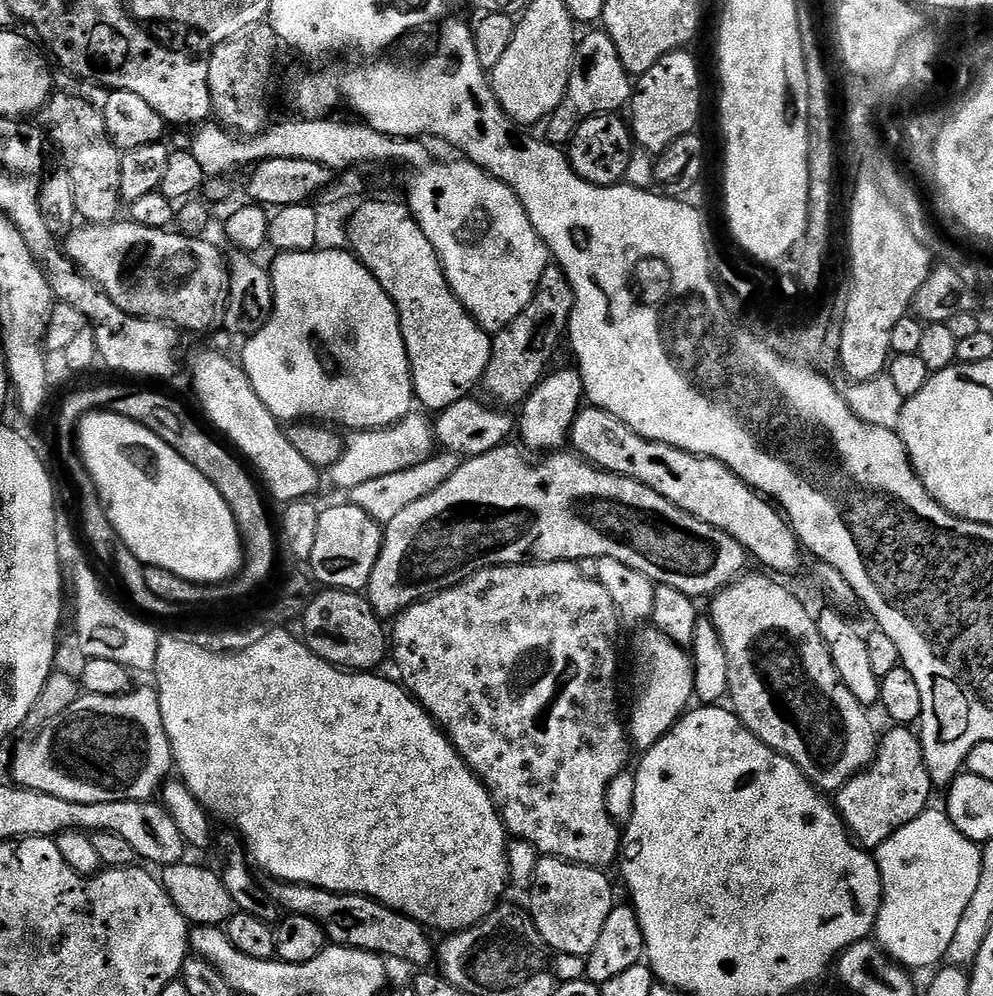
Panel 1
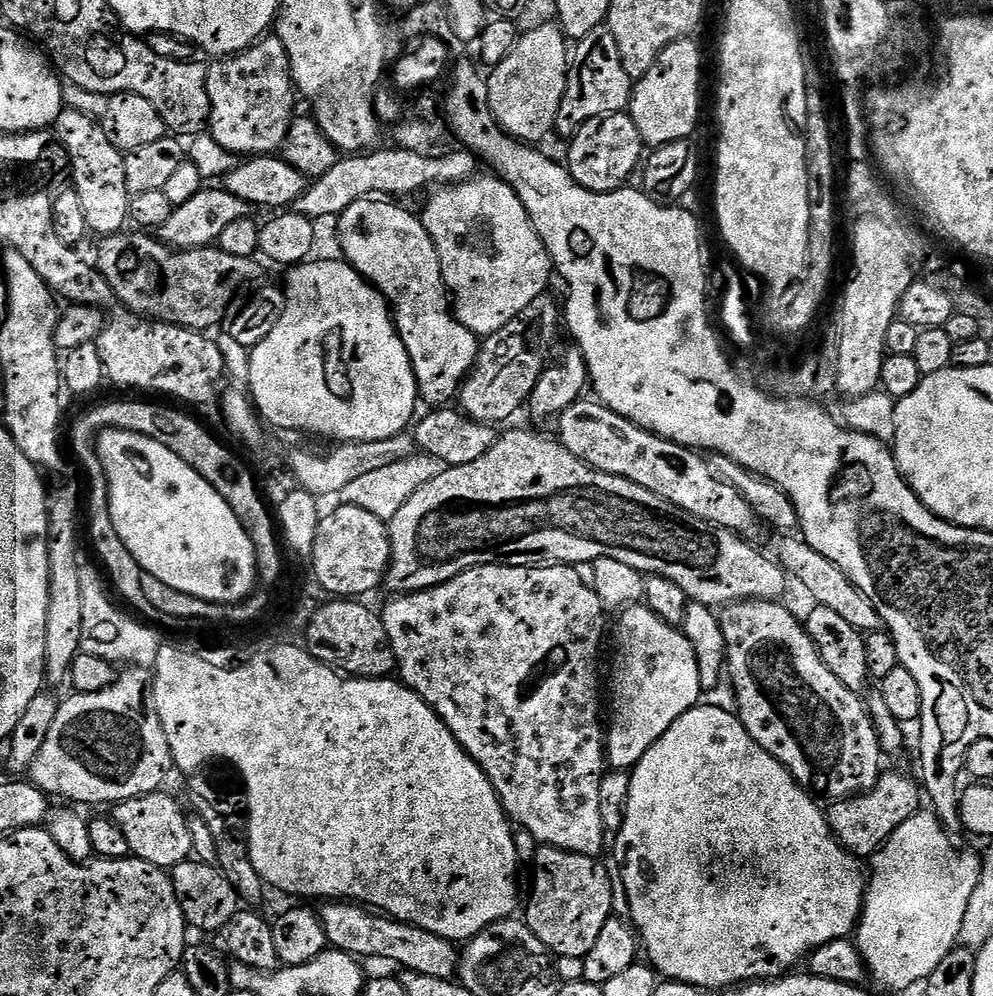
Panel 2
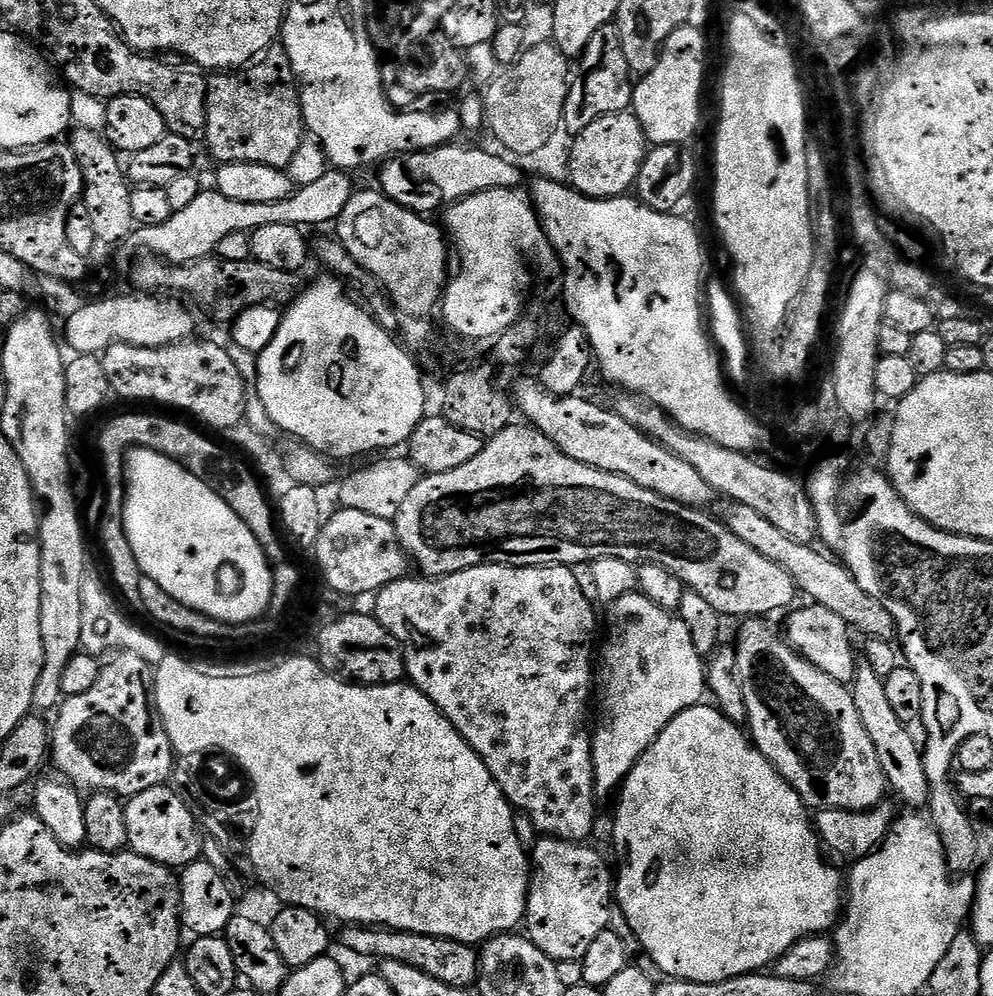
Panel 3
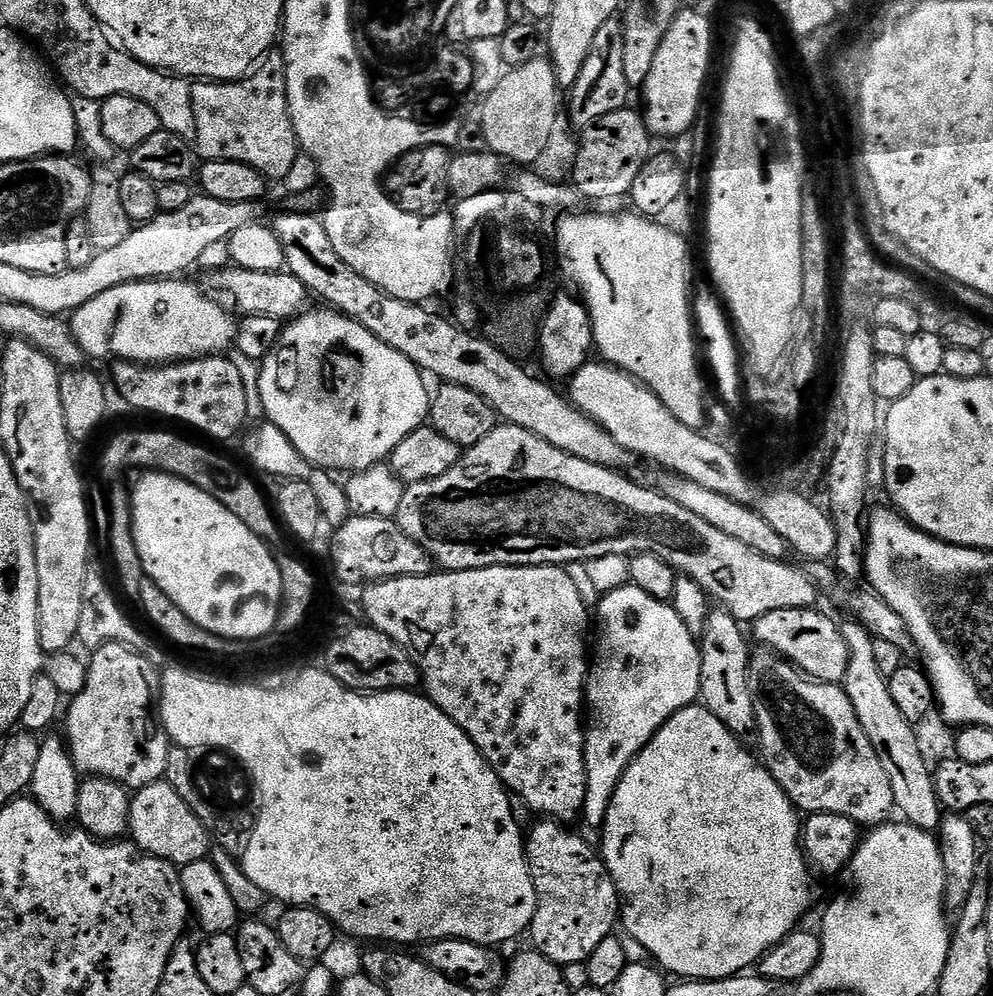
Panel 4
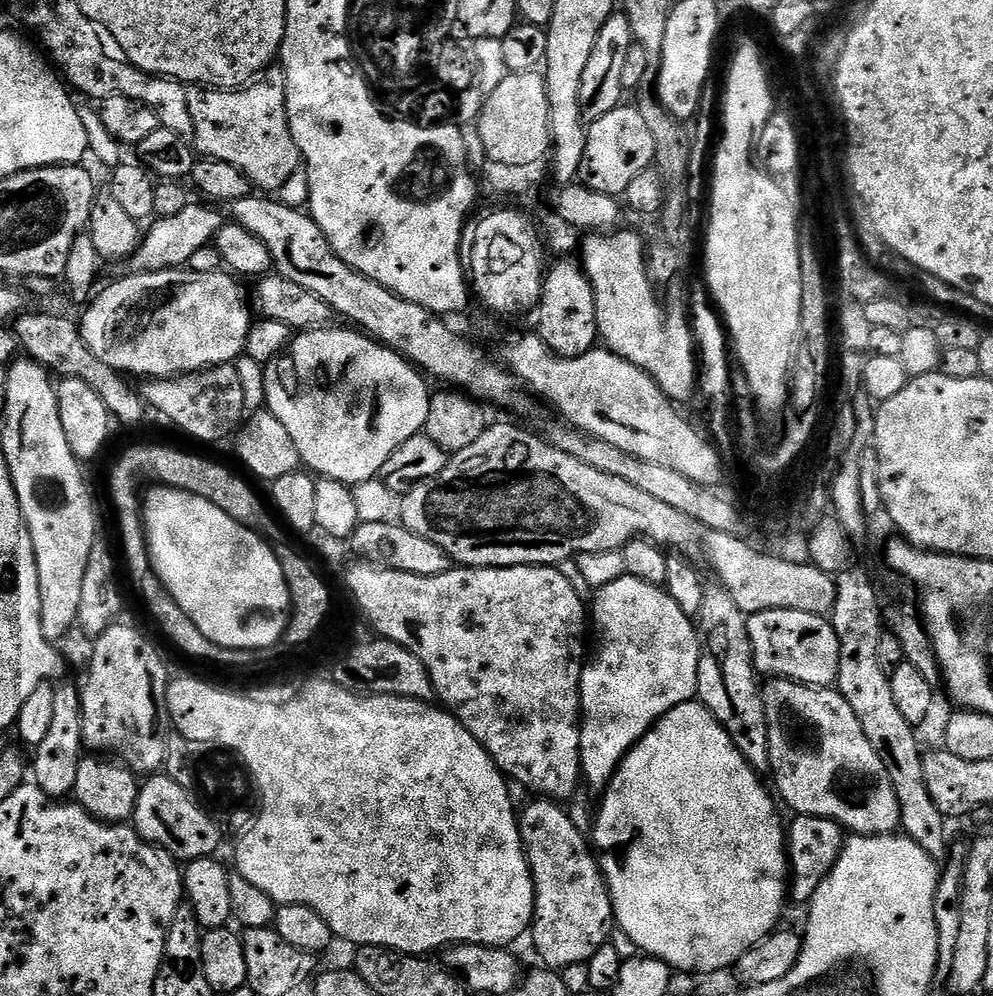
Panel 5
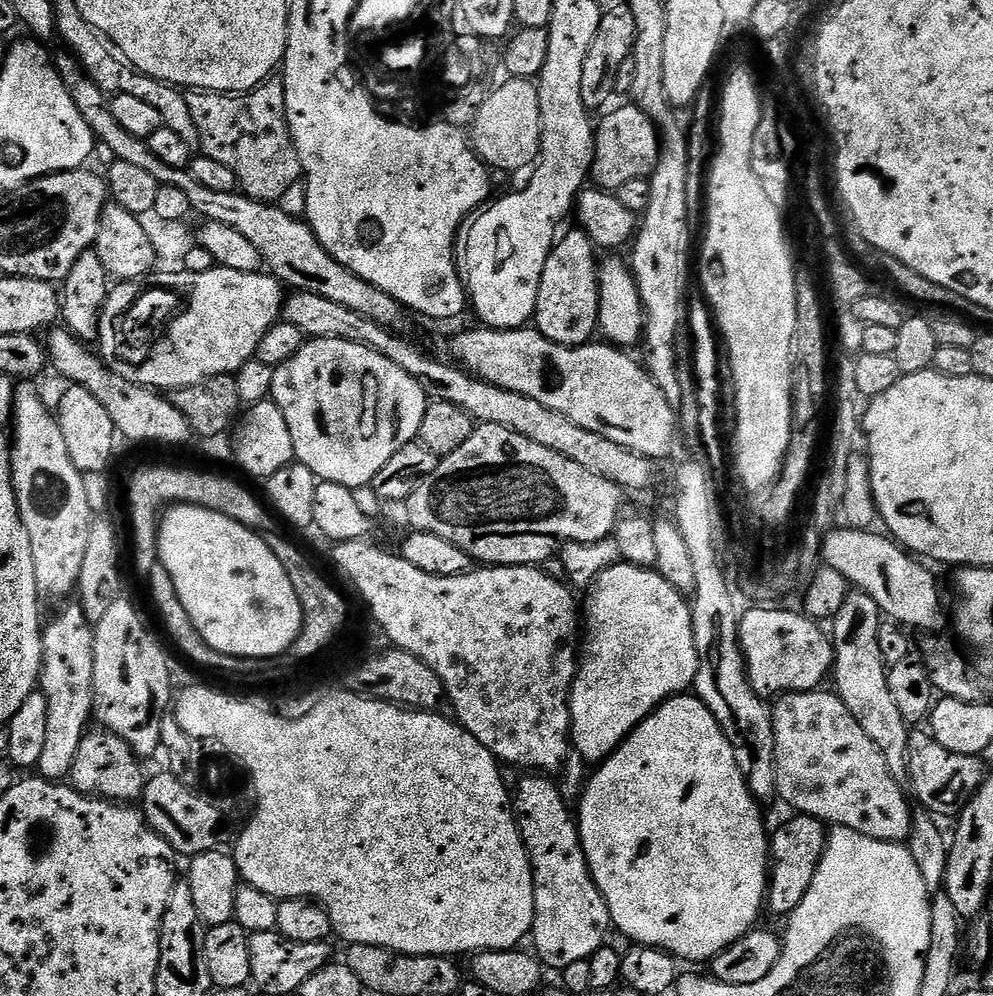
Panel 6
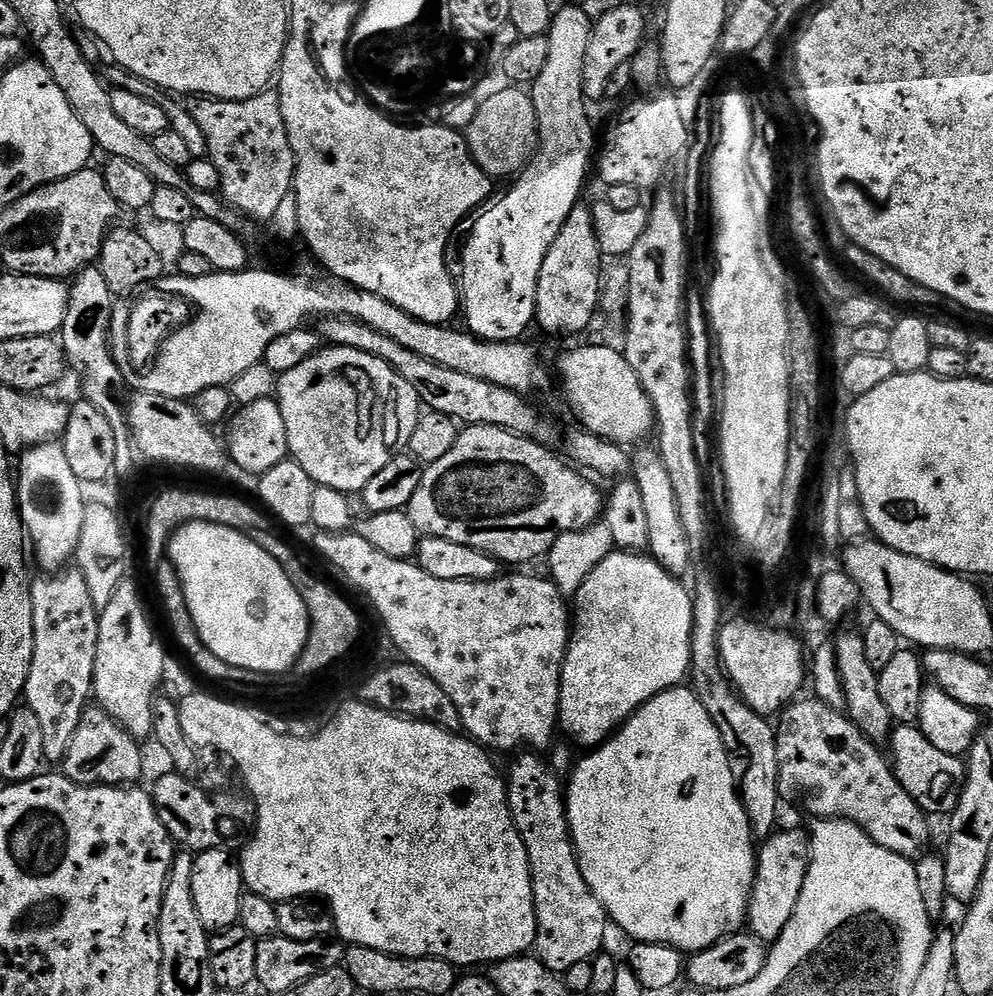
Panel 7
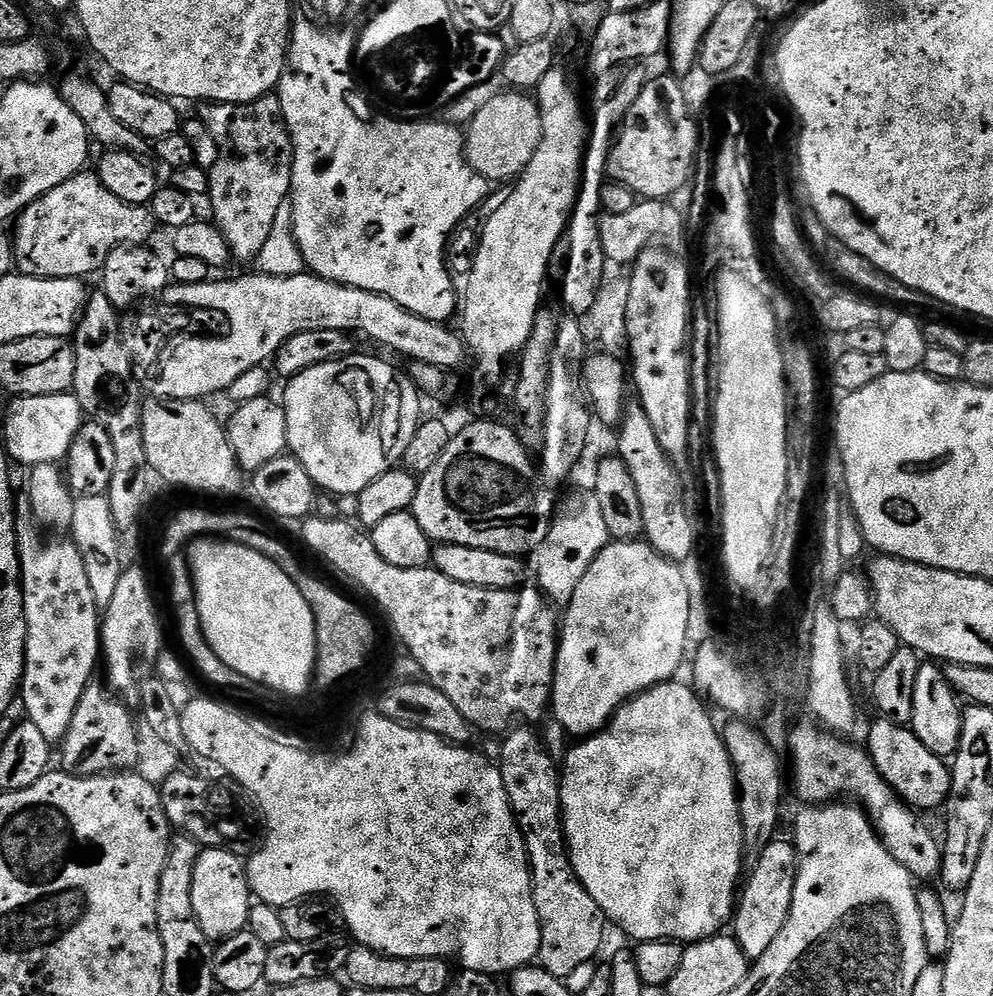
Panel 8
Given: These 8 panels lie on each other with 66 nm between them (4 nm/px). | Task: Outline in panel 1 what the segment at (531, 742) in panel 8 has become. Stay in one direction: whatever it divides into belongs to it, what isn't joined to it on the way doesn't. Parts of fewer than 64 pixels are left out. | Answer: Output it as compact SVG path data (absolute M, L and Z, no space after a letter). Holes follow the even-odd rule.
M541 855L536 876L530 885L532 897L529 898L527 907L538 934L553 953L578 954L585 958L592 953L594 945L598 943L598 937L602 934L602 926L606 926L606 918L610 918L610 910L614 907L612 884L608 881L608 875L607 871L571 864L559 856Z

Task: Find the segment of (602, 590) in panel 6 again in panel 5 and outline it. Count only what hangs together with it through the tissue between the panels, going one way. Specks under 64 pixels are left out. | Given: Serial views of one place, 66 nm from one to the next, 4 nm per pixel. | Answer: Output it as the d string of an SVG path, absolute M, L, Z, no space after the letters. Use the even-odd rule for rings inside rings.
M624 575L618 578L618 582L610 582L610 586L599 589L595 593L596 601L590 604L590 624L596 628L596 649L591 649L590 655L587 657L584 673L580 679L580 771L582 780L589 789L603 790L608 787L612 781L612 775L616 773L616 767L620 765L621 760L628 751L633 748L638 741L641 740L648 731L653 728L659 720L670 710L674 710L680 704L686 704L697 699L696 687L698 686L698 658L700 657L700 638L698 635L697 625L694 623L693 617L687 616L682 610L682 606L678 606L678 602L674 602L674 598L670 598L670 594L663 588L650 582L642 582L638 578L630 575Z

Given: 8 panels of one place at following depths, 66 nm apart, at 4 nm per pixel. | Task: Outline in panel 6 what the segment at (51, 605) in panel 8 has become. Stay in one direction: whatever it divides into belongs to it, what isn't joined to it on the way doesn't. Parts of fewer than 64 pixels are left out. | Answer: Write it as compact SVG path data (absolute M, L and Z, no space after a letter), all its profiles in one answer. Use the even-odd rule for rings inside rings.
M79 602L68 603L42 628L44 664L40 667L38 691L46 698L46 742L38 772L43 779L53 782L64 782L71 777L78 746L82 746L84 733L89 731L93 719L94 624L85 616Z

